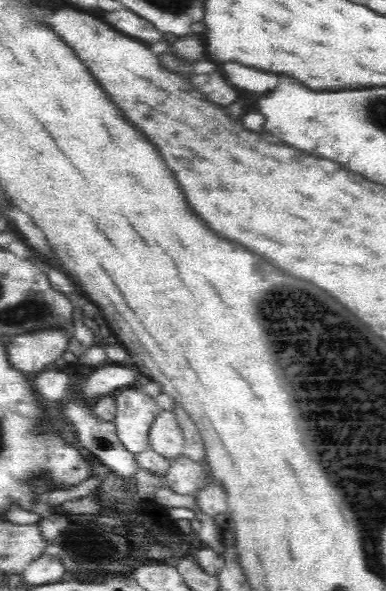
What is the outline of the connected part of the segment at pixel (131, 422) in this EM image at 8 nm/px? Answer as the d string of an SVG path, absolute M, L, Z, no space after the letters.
M140 386L126 388L114 398L117 410L113 423L119 440L130 453L143 452L150 447L149 431L160 406Z

